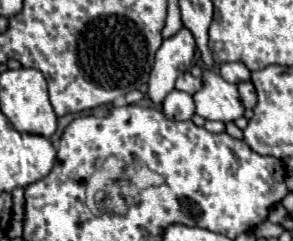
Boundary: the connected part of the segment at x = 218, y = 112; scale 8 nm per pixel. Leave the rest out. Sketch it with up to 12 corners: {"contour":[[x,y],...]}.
{"contour":[[202,70],[192,96],[204,120],[234,122],[244,114],[238,86]]}

